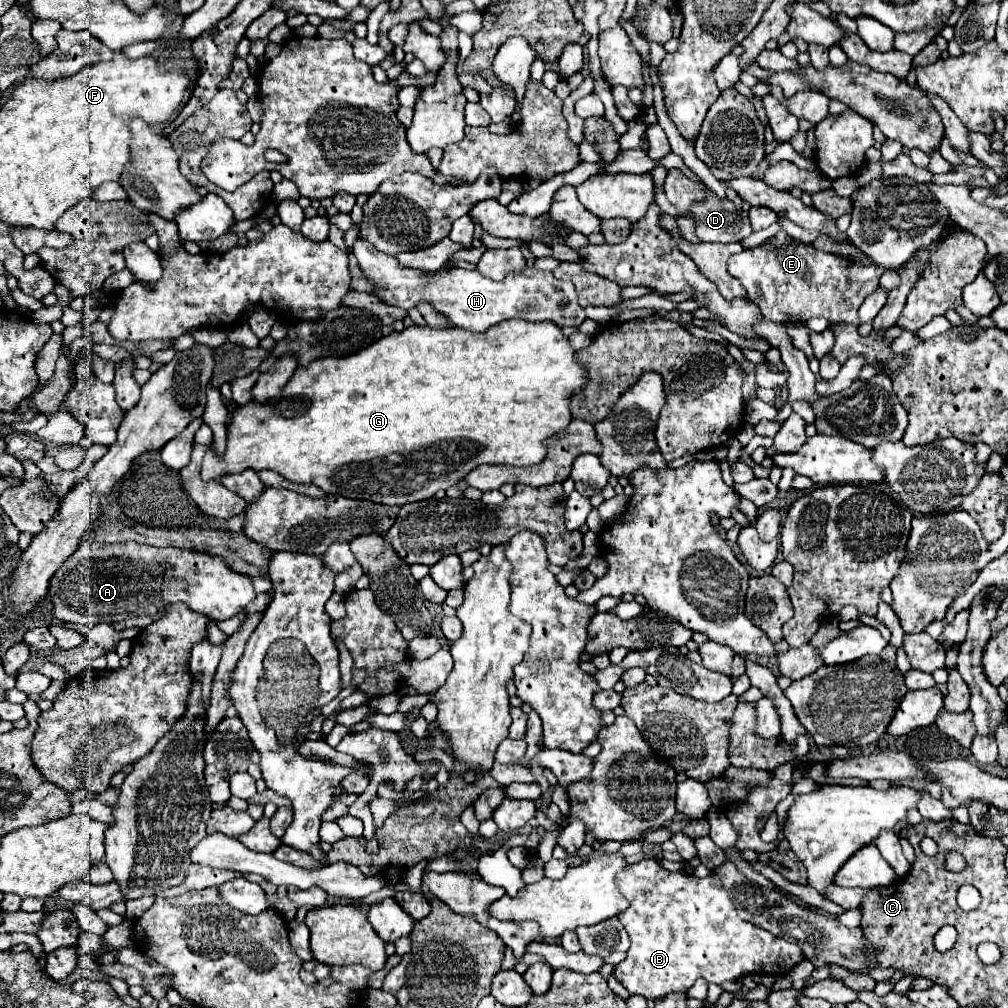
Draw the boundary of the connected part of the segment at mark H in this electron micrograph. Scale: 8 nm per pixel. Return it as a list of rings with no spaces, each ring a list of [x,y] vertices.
[[[357,239],[353,253],[359,261],[363,275],[373,283],[373,293],[393,307],[409,311],[419,303],[427,301],[437,313],[445,315],[453,327],[463,327],[469,331],[487,331],[509,317],[521,317],[525,321],[553,321],[559,327],[577,327],[585,321],[585,309],[579,307],[577,291],[568,281],[555,279],[551,271],[537,271],[535,267],[525,267],[519,275],[509,275],[503,283],[495,283],[479,271],[467,269],[439,269],[439,271],[421,271],[403,267],[397,257],[385,255]]]

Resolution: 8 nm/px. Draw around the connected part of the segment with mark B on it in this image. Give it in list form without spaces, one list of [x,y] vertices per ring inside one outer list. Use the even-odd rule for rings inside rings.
[[[643,859],[623,867],[615,883],[629,899],[629,907],[617,919],[627,929],[631,947],[613,975],[633,995],[655,1001],[673,991],[685,993],[699,977],[717,985],[747,973],[779,977],[805,961],[799,945],[743,921],[717,875],[699,879],[669,873],[655,859]]]

